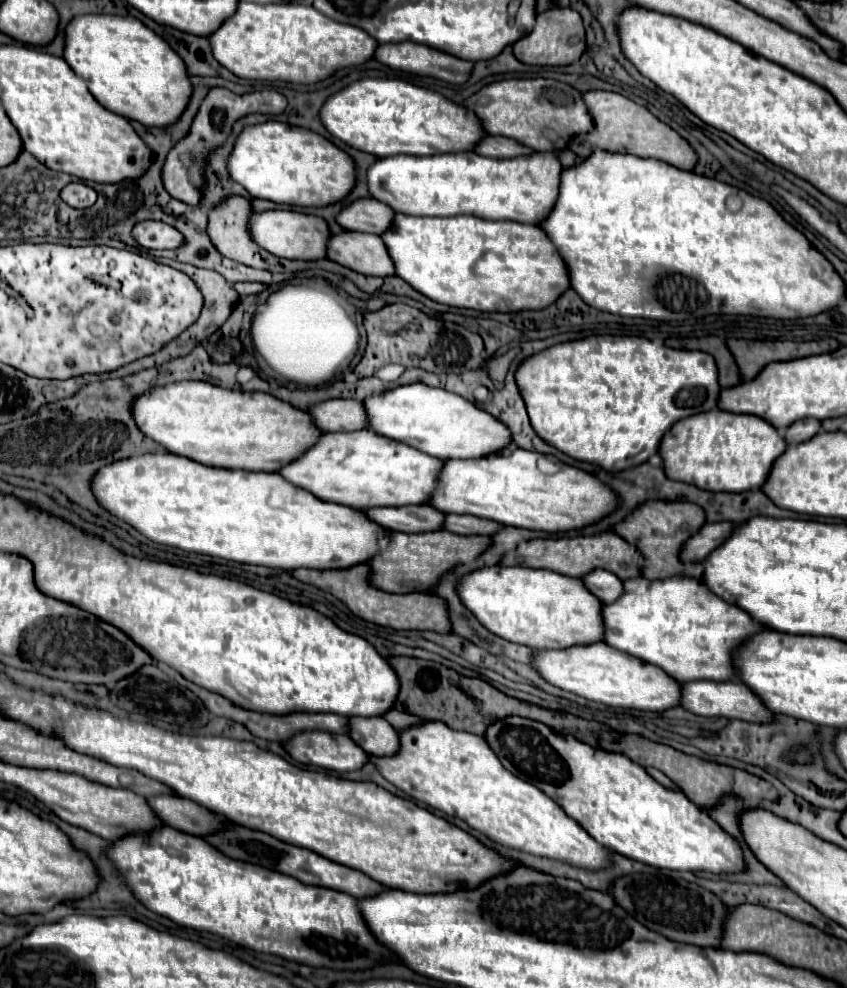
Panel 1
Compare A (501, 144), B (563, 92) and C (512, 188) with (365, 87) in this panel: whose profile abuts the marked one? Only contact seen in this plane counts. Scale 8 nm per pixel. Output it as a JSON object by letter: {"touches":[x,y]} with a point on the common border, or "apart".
{"A":{"touches":[478,140]},"B":{"touches":[476,117]},"C":{"touches":[426,154]}}

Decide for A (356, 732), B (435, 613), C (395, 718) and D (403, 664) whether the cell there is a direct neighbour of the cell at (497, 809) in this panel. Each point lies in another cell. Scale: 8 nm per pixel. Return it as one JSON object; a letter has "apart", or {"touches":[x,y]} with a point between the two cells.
{"A":{"touches":[391,755]},"B":"apart","C":{"touches":[413,726]},"D":{"touches":[457,729]}}

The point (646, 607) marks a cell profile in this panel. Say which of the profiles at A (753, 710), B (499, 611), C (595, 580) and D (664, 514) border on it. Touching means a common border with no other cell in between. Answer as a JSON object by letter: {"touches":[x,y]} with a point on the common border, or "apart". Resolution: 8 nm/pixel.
{"A":{"touches":[708,679]},"B":{"touches":[601,621]},"C":{"touches":[617,597]},"D":{"touches":[669,575]}}

